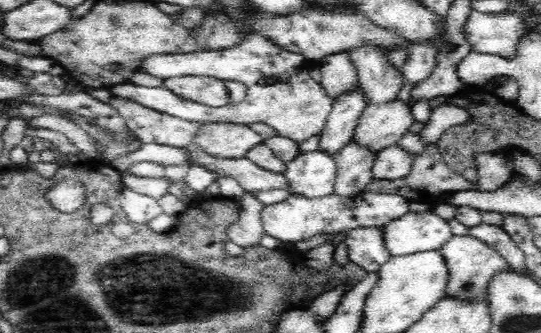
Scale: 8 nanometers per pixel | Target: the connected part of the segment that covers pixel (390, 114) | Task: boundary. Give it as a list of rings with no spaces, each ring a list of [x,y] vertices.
[[[396,99],[383,105],[369,105],[357,116],[352,143],[377,155],[392,149],[413,123],[411,108]]]

